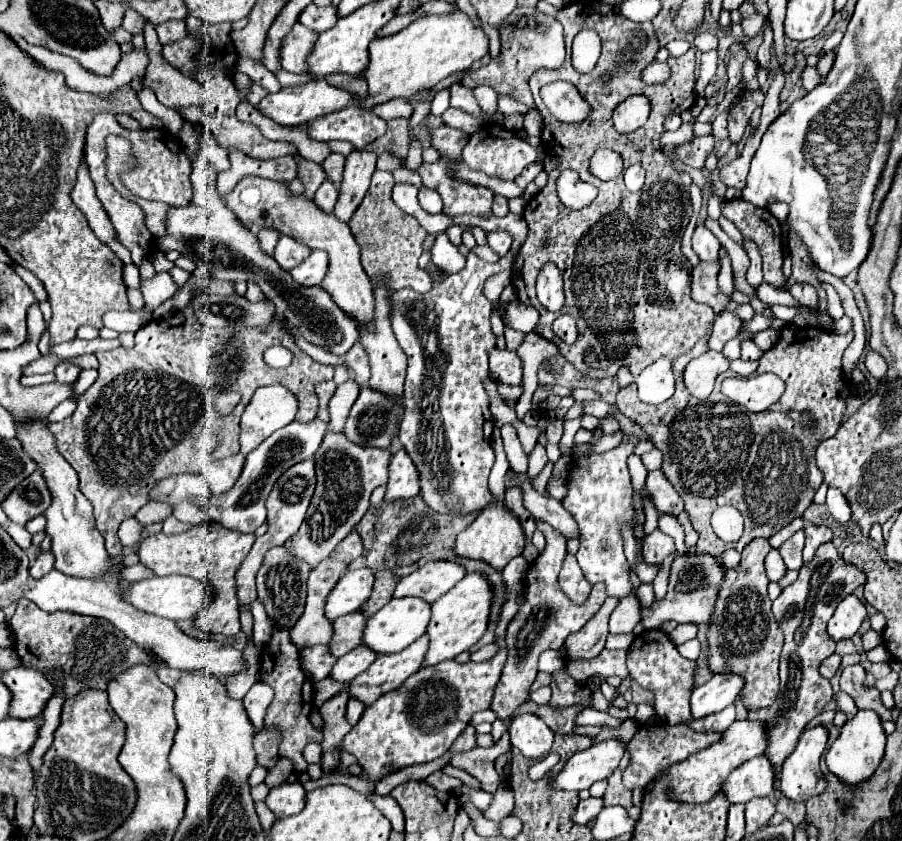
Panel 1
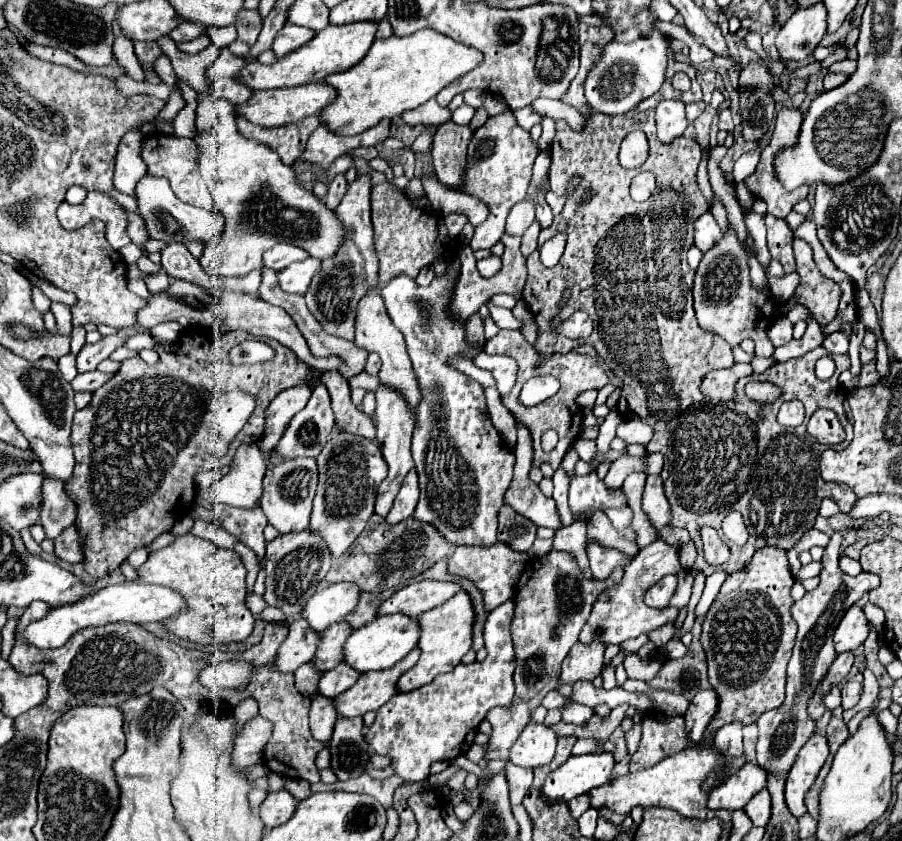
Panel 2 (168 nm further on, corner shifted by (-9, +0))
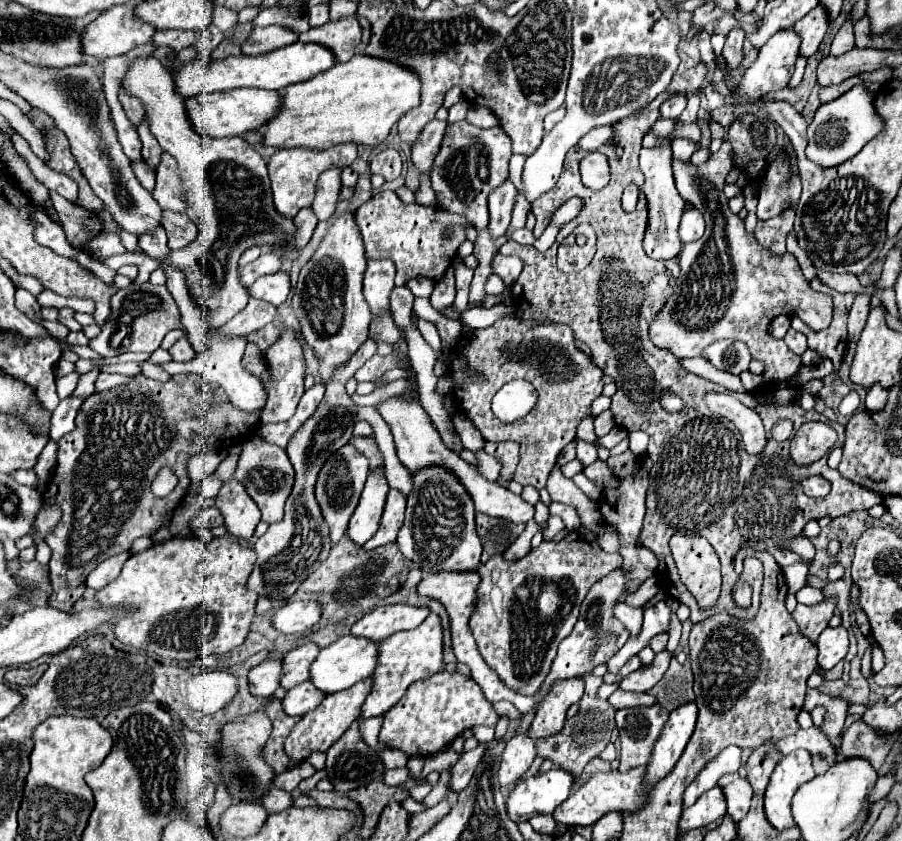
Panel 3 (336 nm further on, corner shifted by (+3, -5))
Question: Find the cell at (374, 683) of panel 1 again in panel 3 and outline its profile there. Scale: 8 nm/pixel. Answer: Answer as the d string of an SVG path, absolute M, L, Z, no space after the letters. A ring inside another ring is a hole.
M365 679L365 681L359 681L357 685L341 691L341 693L333 693L333 695L327 695L321 705L309 713L305 713L297 725L291 729L289 737L285 739L285 753L289 755L289 759L293 759L295 763L301 763L305 761L313 751L327 751L347 729L353 721L357 721L359 717L359 711L361 711L361 705L365 701L365 697L369 695L371 691L371 679Z

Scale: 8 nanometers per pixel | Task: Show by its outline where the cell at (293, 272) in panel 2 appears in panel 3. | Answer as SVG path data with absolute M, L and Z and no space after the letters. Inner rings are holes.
M277 271L273 275L265 275L261 279L257 279L253 285L247 287L249 295L255 299L263 299L275 307L279 307L281 303L285 303L291 285L289 285L289 275L283 271Z

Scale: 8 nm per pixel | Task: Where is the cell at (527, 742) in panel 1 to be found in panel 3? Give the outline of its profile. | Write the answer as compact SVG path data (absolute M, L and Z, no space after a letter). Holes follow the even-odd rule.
M529 735L513 737L513 741L509 741L503 751L503 761L499 769L501 787L515 785L523 777L523 773L531 767L535 757L537 757L535 741Z

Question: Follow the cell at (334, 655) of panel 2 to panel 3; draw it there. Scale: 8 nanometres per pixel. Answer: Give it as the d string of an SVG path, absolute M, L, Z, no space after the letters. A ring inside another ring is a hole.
M303 643L301 647L289 651L283 659L283 675L281 687L291 689L309 679L309 667L319 655L319 647L315 643Z

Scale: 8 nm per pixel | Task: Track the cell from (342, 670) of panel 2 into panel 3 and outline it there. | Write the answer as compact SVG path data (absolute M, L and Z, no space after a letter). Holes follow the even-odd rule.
M305 681L293 689L289 689L283 697L283 711L291 717L299 717L309 713L311 709L315 709L321 701L325 699L325 695L319 693L319 689L313 689L311 681Z

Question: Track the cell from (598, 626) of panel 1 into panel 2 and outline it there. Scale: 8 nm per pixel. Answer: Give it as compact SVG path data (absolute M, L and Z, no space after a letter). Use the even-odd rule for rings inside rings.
M595 640L593 644L577 642L565 658L561 682L571 684L575 680L593 680L603 668L603 654L605 644L601 644L601 640Z

